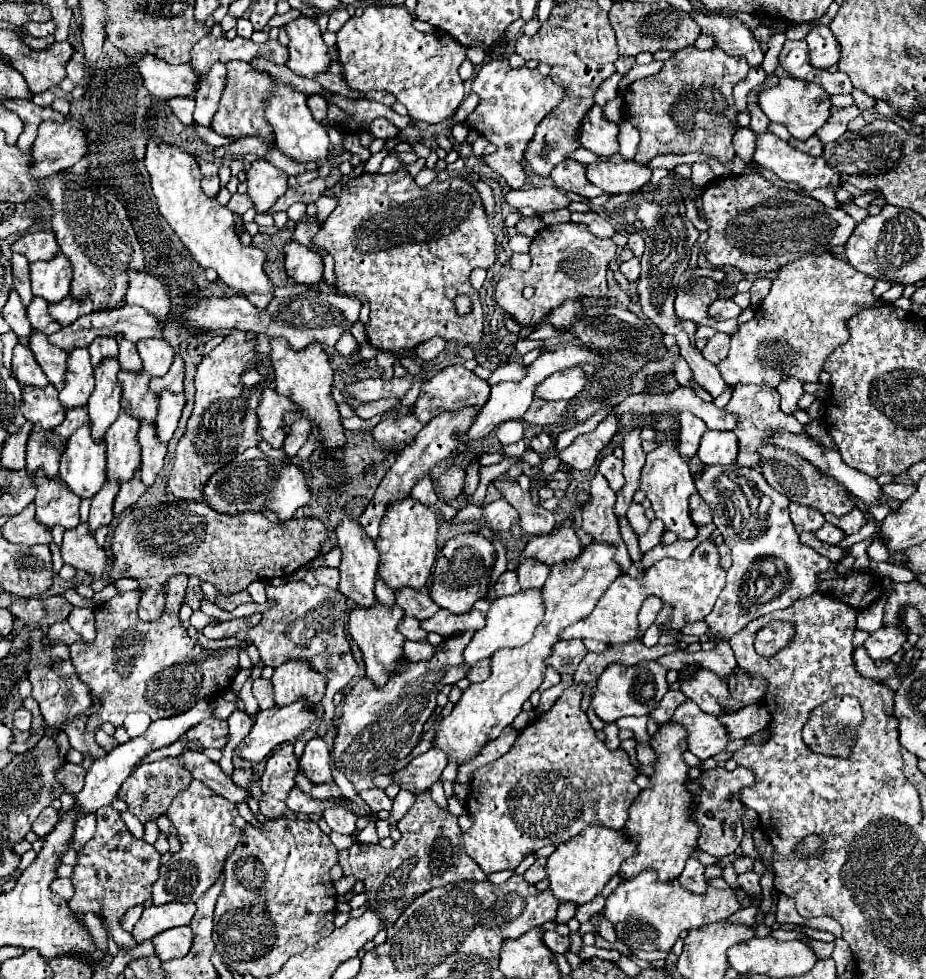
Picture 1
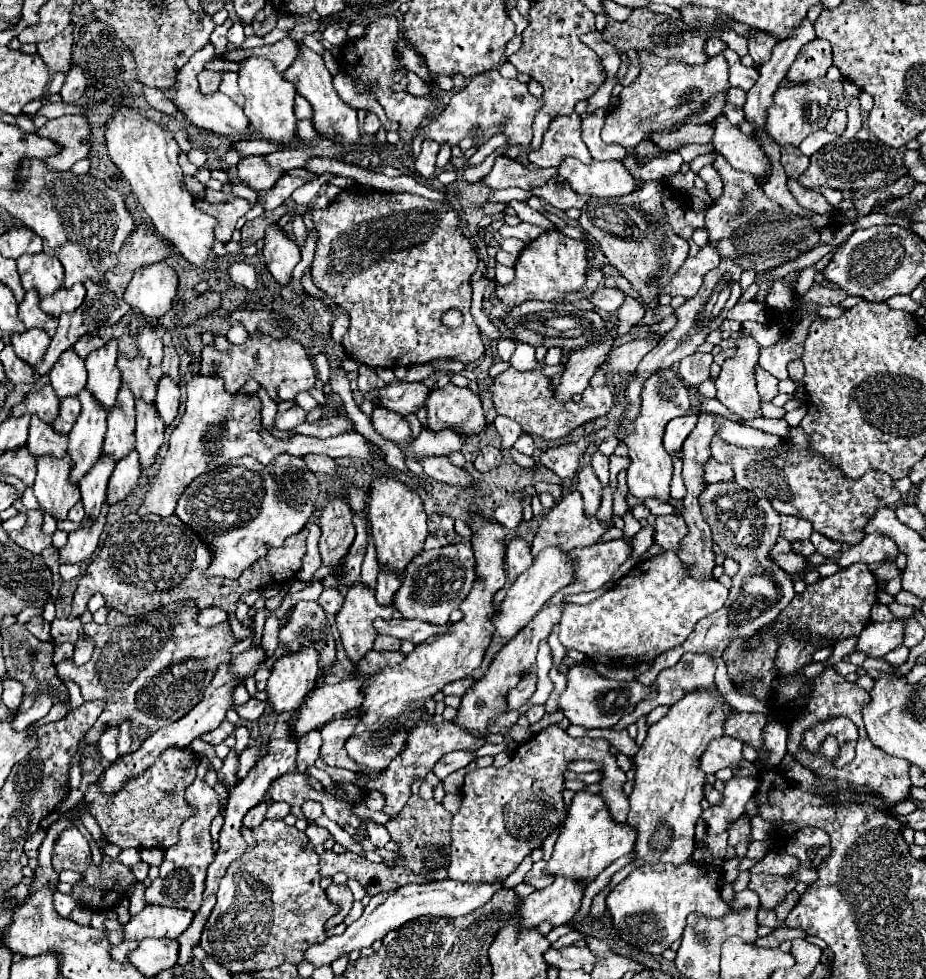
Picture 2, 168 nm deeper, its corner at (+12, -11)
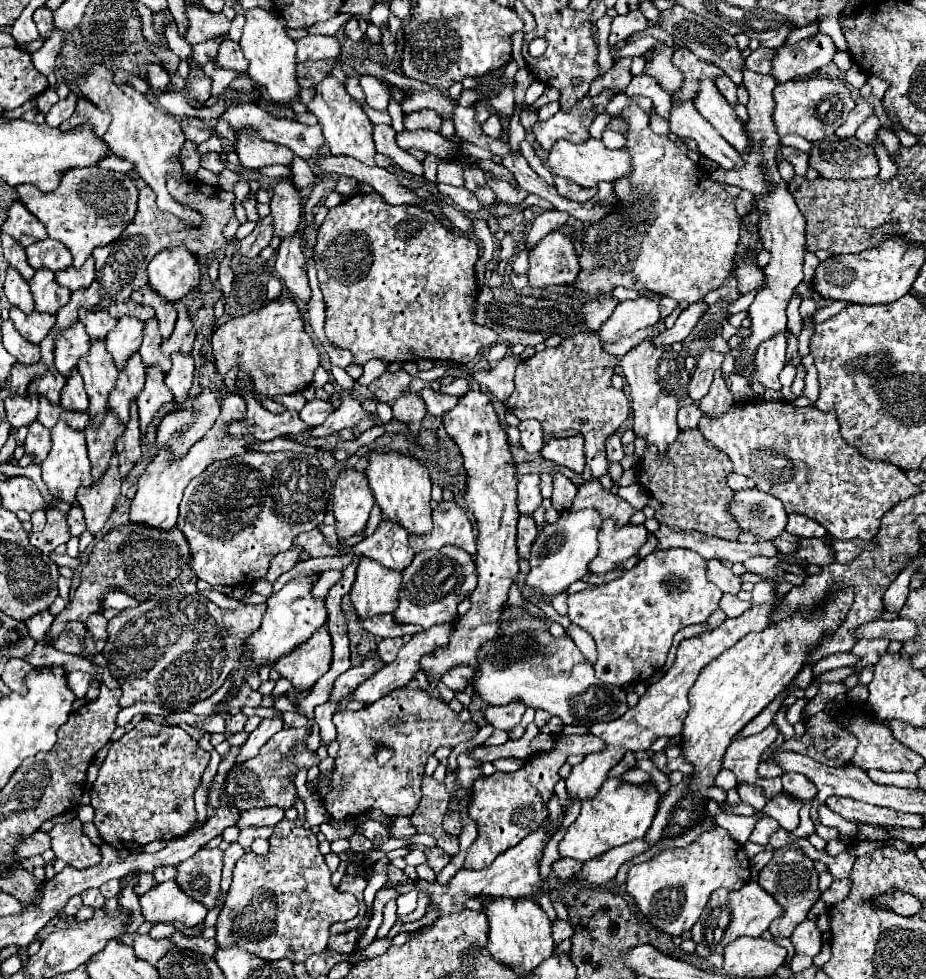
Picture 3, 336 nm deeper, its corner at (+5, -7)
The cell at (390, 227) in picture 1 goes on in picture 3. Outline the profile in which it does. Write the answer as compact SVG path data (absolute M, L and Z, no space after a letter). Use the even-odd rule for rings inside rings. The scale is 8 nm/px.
M358 193L358 195L344 199L340 205L328 211L326 219L320 225L316 247L314 247L314 259L316 259L320 289L326 301L326 335L332 343L336 343L342 349L348 349L354 355L352 363L364 365L370 359L380 359L384 363L432 359L432 361L456 361L464 365L472 361L480 349L494 345L498 339L498 333L494 333L490 327L474 323L474 317L476 317L474 305L478 299L478 281L476 281L474 267L478 261L478 245L472 239L468 239L464 233L454 233L452 229L448 229L444 223L436 219L434 213L424 211L420 205L390 205L380 197L380 193Z

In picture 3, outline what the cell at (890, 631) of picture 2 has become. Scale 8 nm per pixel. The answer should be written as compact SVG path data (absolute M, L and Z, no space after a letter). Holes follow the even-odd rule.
M882 637L882 639L860 639L854 647L852 647L852 653L860 657L860 663L856 667L856 671L864 669L866 665L874 665L888 649L890 645L890 639Z

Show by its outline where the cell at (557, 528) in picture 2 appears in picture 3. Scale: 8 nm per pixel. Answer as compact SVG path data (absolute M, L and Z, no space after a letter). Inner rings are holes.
M588 481L588 483L578 487L574 503L568 511L572 513L572 511L578 511L578 509L594 509L594 511L600 513L602 519L616 521L618 527L626 525L630 521L632 513L634 513L634 509L630 507L628 501L620 499L614 493L604 491L600 481Z

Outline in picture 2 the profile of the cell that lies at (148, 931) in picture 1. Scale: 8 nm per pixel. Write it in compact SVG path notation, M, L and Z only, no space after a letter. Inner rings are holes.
M145 905L145 909L133 915L125 923L125 939L143 941L147 937L169 937L177 939L193 921L191 911L177 907Z

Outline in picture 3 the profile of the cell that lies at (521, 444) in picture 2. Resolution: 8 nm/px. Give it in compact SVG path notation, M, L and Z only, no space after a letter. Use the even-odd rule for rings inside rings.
M528 419L528 421L520 421L518 425L520 429L520 443L528 453L540 453L544 447L544 439L542 439L542 427L538 421Z

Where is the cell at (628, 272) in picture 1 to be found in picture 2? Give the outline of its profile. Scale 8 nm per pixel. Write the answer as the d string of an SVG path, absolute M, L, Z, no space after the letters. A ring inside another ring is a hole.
M601 289L601 291L595 291L593 297L591 297L591 303L601 309L601 311L607 311L607 313L615 313L621 303L623 303L625 295L619 291L619 289Z

